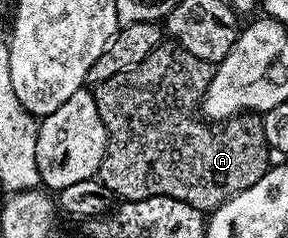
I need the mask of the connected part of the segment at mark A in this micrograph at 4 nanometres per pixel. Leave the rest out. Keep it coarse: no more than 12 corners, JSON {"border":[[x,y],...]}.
{"border":[[162,42],[95,85],[113,197],[203,214],[268,173],[263,123],[192,116],[213,65]]}

